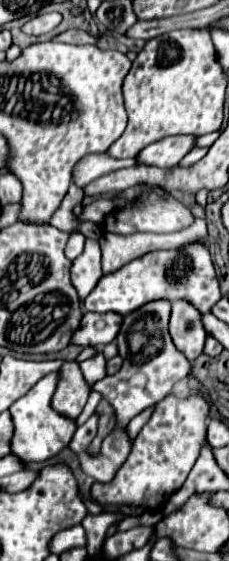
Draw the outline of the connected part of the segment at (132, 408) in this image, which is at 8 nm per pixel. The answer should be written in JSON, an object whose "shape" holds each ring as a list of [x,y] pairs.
{"shape":[[[153,300],[137,308],[137,312],[125,316],[117,336],[119,356],[123,358],[123,370],[113,376],[105,376],[93,384],[93,390],[101,392],[101,396],[113,406],[119,426],[127,426],[129,420],[141,410],[157,404],[167,394],[171,394],[173,384],[191,372],[189,360],[183,352],[177,350],[169,336],[169,312],[169,300]]]}

